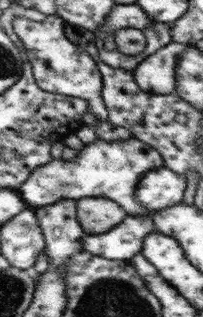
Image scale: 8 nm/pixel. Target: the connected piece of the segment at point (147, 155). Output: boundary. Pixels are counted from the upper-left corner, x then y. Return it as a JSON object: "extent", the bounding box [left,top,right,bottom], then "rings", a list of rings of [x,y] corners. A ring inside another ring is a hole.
{"extent":[18,137,165,215],"rings":[[[134,137],[120,141],[120,143],[106,143],[102,139],[96,139],[96,143],[84,145],[76,159],[78,161],[74,161],[74,163],[54,159],[52,163],[32,171],[28,181],[24,181],[18,189],[25,202],[30,206],[40,208],[42,205],[52,205],[60,199],[106,197],[106,199],[120,203],[126,209],[126,213],[148,215],[148,211],[144,211],[144,207],[140,207],[134,201],[134,191],[136,191],[138,179],[146,171],[165,167],[158,150]]]}

